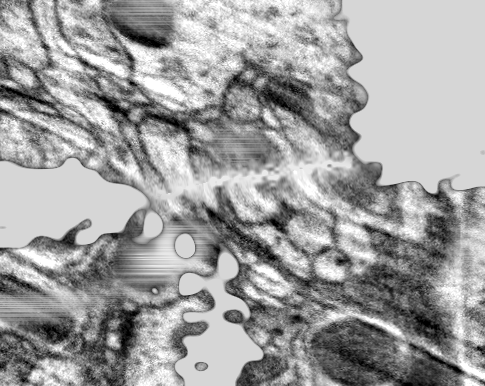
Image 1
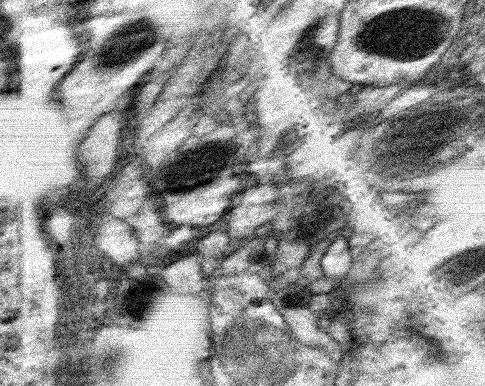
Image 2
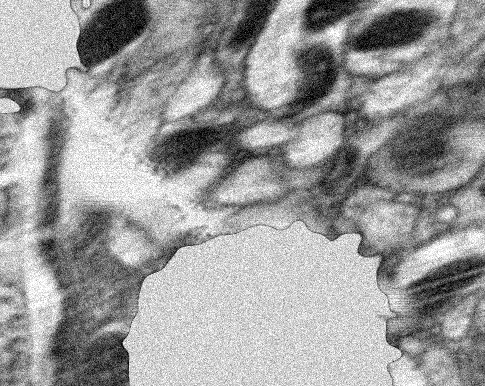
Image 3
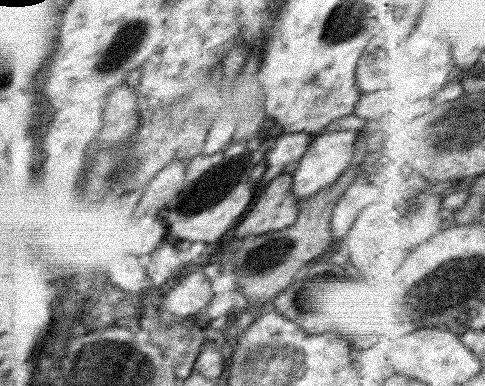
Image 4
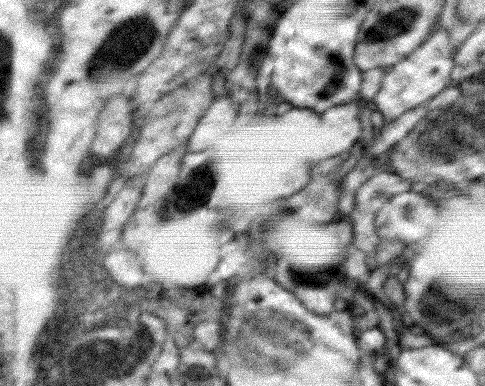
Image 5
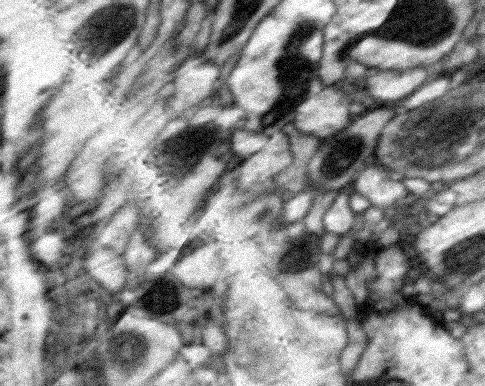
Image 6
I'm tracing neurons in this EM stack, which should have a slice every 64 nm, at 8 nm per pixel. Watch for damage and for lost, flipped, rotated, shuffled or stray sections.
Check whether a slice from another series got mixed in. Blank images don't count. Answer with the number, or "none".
none

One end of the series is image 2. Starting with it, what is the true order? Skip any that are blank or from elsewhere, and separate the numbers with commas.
2, 6, 3, 5, 4, 1

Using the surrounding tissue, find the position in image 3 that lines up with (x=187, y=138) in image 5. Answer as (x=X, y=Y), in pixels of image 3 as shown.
(x=166, y=109)

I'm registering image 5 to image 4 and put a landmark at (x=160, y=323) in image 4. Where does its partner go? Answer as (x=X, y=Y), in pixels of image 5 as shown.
(x=166, y=295)

